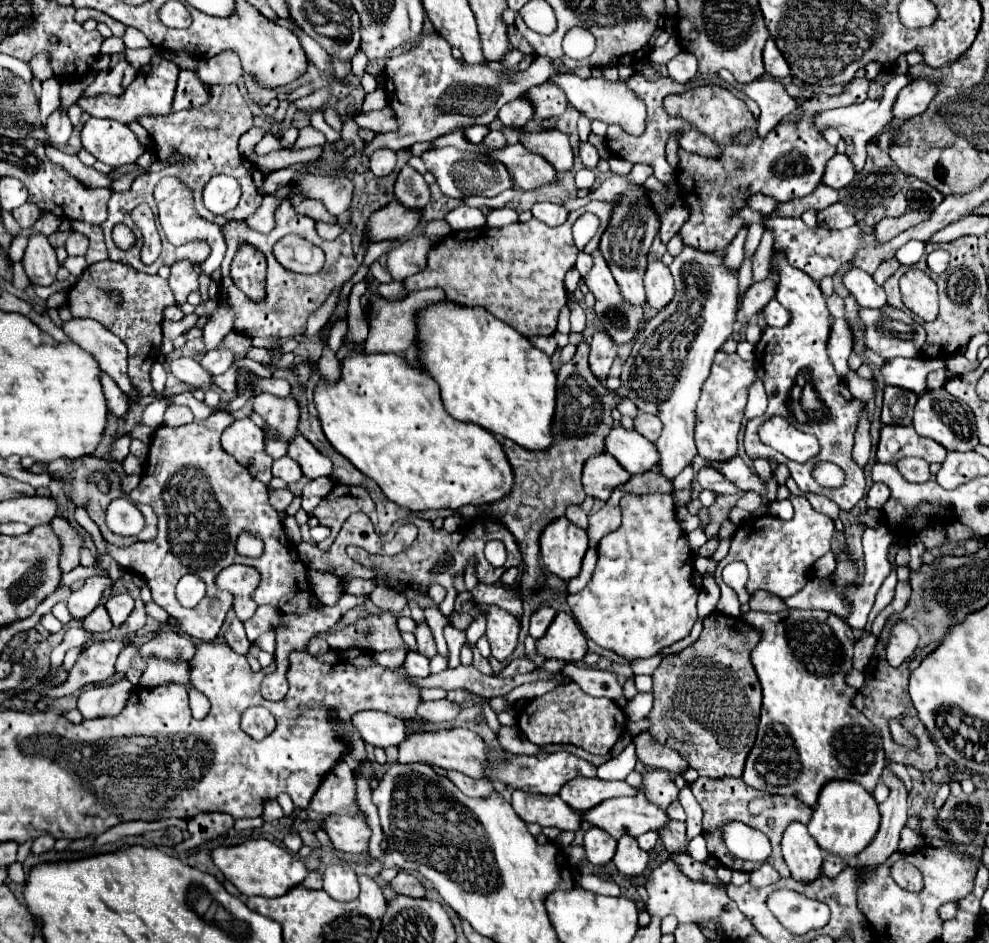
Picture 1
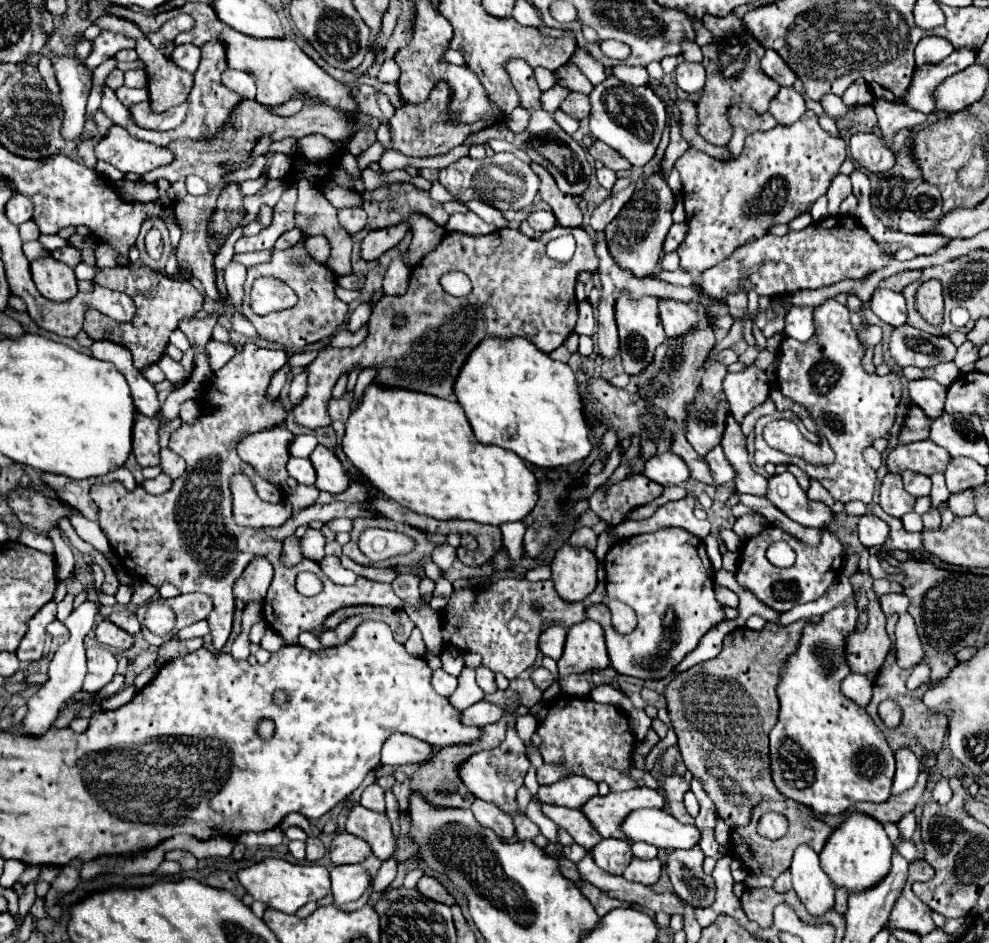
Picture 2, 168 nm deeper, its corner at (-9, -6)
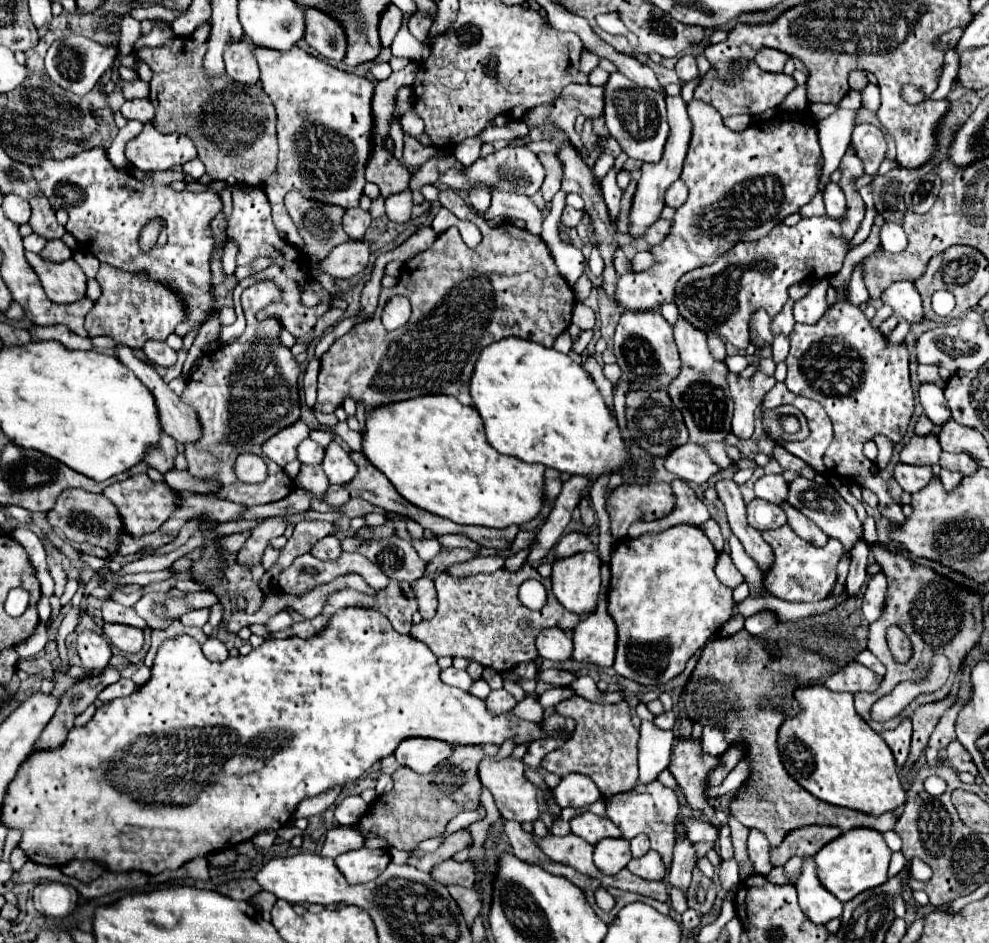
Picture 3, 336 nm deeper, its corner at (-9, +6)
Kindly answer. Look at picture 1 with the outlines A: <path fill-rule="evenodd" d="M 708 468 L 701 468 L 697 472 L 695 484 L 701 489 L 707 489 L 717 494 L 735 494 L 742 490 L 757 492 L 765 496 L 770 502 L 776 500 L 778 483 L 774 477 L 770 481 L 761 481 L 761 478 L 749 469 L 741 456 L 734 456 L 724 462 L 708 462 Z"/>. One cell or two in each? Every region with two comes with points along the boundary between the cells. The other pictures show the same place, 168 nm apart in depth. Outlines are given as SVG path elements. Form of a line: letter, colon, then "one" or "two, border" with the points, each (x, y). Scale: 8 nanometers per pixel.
A: two, border (709, 467), (717, 469), (738, 490)

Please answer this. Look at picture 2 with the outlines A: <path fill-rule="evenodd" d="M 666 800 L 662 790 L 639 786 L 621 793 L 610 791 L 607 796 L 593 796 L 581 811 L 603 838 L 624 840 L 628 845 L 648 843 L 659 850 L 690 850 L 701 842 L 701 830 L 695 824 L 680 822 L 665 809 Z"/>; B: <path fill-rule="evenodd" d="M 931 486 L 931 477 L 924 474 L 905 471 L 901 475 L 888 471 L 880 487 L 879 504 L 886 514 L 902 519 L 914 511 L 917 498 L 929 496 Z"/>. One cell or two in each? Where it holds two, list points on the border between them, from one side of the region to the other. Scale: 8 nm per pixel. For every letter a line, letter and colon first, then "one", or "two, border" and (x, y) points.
A: two, border (664, 809), (636, 809), (621, 823), (621, 829), (633, 842)
B: two, border (901, 475), (903, 488), (916, 499)

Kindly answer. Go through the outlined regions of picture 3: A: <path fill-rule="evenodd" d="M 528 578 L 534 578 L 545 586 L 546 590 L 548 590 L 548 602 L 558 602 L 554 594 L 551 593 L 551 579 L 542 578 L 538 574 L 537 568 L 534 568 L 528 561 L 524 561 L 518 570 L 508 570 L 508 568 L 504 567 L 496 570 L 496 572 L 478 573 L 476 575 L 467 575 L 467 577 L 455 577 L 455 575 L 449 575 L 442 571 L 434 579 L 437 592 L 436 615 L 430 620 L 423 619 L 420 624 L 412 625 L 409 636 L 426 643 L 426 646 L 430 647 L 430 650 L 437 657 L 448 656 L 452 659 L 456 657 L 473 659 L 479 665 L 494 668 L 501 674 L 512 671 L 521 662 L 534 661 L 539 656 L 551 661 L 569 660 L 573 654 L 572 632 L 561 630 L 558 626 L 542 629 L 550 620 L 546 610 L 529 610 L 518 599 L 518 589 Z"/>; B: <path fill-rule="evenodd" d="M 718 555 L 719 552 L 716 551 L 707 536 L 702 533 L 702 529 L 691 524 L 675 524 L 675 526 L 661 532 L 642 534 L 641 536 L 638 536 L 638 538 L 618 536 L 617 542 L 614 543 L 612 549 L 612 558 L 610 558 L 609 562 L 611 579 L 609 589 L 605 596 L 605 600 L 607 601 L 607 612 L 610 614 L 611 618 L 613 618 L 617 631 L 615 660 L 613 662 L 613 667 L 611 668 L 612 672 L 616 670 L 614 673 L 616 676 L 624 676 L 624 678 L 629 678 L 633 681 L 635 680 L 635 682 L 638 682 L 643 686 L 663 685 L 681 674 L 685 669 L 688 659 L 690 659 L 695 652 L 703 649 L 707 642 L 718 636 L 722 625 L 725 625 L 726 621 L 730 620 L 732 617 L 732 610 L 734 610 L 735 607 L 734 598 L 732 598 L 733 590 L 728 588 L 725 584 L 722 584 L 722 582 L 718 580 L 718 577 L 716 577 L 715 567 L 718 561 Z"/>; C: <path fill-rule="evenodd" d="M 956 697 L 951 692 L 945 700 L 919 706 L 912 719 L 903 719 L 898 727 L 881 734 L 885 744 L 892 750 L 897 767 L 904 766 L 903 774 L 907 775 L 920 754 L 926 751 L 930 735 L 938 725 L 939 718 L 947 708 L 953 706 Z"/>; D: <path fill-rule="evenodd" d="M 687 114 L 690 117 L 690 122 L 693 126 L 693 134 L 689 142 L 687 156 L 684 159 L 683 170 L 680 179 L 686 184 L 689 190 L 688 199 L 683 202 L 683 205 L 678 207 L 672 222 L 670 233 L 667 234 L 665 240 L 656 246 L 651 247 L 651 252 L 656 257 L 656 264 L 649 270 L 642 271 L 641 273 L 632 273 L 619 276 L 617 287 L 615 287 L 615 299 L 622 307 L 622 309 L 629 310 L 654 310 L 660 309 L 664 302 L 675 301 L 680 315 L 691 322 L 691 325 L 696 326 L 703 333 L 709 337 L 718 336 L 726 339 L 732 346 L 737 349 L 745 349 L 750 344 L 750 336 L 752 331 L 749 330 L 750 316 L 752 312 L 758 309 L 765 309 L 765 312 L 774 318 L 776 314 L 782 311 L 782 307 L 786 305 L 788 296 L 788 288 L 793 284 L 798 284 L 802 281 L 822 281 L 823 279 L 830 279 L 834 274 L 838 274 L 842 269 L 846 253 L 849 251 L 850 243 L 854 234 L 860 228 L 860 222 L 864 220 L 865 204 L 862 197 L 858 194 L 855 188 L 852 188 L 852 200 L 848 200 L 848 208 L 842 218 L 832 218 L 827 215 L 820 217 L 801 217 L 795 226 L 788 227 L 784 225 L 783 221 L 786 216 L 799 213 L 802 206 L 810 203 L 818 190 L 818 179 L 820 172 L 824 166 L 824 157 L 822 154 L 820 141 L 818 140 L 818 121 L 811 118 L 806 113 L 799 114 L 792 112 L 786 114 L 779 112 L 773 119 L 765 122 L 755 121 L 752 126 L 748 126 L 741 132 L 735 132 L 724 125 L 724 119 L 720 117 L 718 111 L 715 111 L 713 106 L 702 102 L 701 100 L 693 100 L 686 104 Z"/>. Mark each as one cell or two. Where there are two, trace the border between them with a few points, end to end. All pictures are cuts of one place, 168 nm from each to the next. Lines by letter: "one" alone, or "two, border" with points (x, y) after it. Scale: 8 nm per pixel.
A: two, border (543, 629), (537, 635), (534, 642), (536, 652), (539, 655)
B: one
C: two, border (911, 719), (912, 735), (904, 765)
D: two, border (782, 223), (760, 239), (739, 241), (711, 263), (686, 271), (675, 284), (674, 299)

